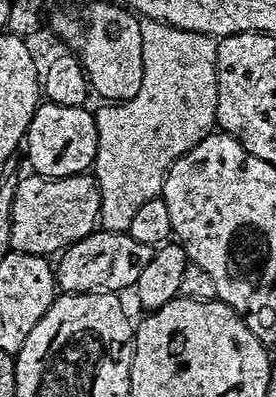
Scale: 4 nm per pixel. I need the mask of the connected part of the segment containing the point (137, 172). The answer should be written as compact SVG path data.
M142 22L146 44L144 89L132 100L102 104L94 119L98 125L98 151L92 177L102 197L101 225L129 231L140 204L159 197L170 162L142 162L142 146L150 150L191 150L216 126L218 107L218 43L208 34L181 30L163 22Z

